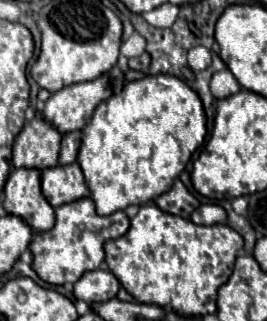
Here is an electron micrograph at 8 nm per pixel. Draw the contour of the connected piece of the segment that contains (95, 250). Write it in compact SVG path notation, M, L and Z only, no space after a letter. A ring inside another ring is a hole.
M80 198L70 204L62 204L56 208L56 224L52 230L44 234L36 234L30 242L30 250L34 256L32 268L38 276L50 284L76 282L86 270L96 270L104 262L104 242L110 238L120 238L128 232L130 220L124 212L114 212L110 216L100 216L94 210L94 202L90 198Z

